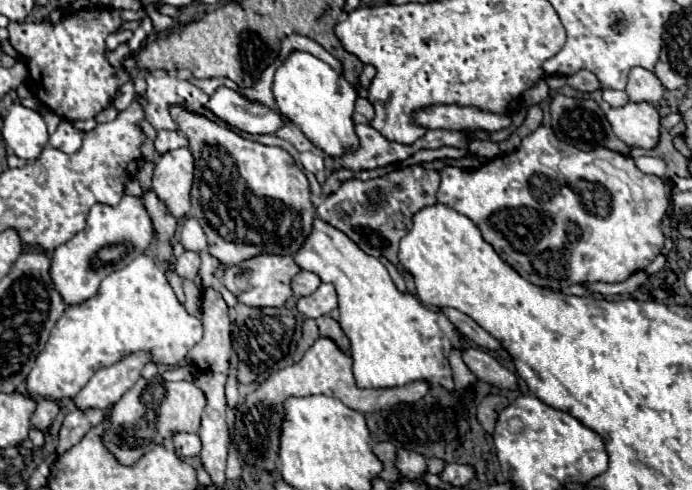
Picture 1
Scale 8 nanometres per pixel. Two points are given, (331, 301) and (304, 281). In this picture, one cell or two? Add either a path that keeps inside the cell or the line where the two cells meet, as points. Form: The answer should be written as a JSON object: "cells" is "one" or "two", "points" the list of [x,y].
{"cells":"two","points":[[295,300],[298,300],[303,296],[309,296],[309,294],[313,294],[313,292],[316,292],[317,288],[320,287],[322,283]]}

